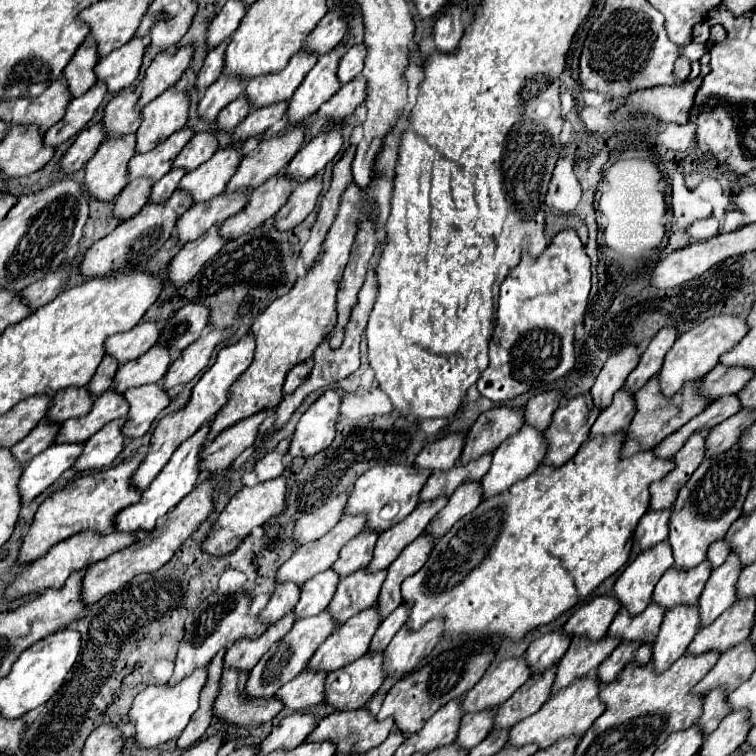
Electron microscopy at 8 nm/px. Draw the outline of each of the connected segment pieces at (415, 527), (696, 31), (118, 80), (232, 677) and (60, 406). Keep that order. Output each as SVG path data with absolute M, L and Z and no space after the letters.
M439 497L439 499L433 499L433 501L423 501L403 521L399 521L393 527L385 529L379 535L379 539L377 539L375 555L373 555L371 563L367 565L369 571L387 569L399 557L399 553L425 531L425 527L429 525L429 521L445 505L447 505L447 497Z
M706 21L697 23L692 29L693 41L697 43L706 43L710 37L710 26Z
M133 37L123 47L101 57L101 61L97 63L97 79L107 81L109 93L115 95L137 79L149 43L149 37Z
M225 669L221 681L221 695L215 703L215 717L223 717L229 723L247 725L247 723L265 723L271 721L281 709L283 703L277 697L271 699L253 699L245 693L249 671Z
M69 387L65 391L59 391L53 397L53 405L49 409L47 421L55 421L55 423L63 423L71 417L81 417L87 415L93 407L93 397L89 397L89 389L87 387Z

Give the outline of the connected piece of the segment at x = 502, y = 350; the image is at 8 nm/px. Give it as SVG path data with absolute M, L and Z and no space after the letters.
M573 229L559 231L539 257L523 253L519 265L509 271L509 275L501 285L497 321L489 341L489 367L477 379L479 393L499 403L527 391L543 389L555 379L567 375L575 365L573 333L575 325L583 321L589 289L591 289L591 263L579 235Z

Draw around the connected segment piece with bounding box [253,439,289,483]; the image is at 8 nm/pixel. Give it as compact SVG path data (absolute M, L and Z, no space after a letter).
M283 439L283 441L279 441L279 445L273 451L269 451L267 455L257 459L253 471L255 471L257 479L259 479L259 483L275 479L275 477L279 477L283 473L283 469L285 469L283 459L287 455L287 449L289 449L289 439Z

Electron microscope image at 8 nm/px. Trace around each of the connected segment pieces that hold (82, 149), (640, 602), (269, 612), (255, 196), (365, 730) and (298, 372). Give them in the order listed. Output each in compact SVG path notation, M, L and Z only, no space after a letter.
M101 121L83 129L79 133L79 137L75 139L75 143L71 145L71 149L61 157L61 163L59 163L61 171L65 171L67 175L79 171L91 159L91 155L97 151L97 147L107 139L105 135L107 133L105 133L105 127Z
M661 541L647 551L641 551L633 563L625 567L613 587L613 595L629 613L641 613L649 603L661 575L673 565L669 541Z
M279 583L271 601L267 603L267 607L261 611L261 619L269 619L271 623L277 623L277 619L281 619L287 611L295 609L297 599L299 599L301 587L295 583Z
M283 171L271 177L269 181L253 189L249 203L239 213L229 217L221 225L221 235L233 239L245 235L245 231L251 231L253 227L259 227L287 203L291 191L293 191L293 181Z
M365 707L357 709L357 711L335 711L331 715L327 715L325 719L321 719L321 723L315 727L315 731L309 735L307 741L325 741L325 739L333 739L337 743L337 753L367 753L371 747L381 745L387 735L393 729L393 719L383 719L377 721Z
M307 359L305 363L299 363L297 367L293 367L285 379L285 387L283 387L283 396L293 393L311 373L311 359Z

